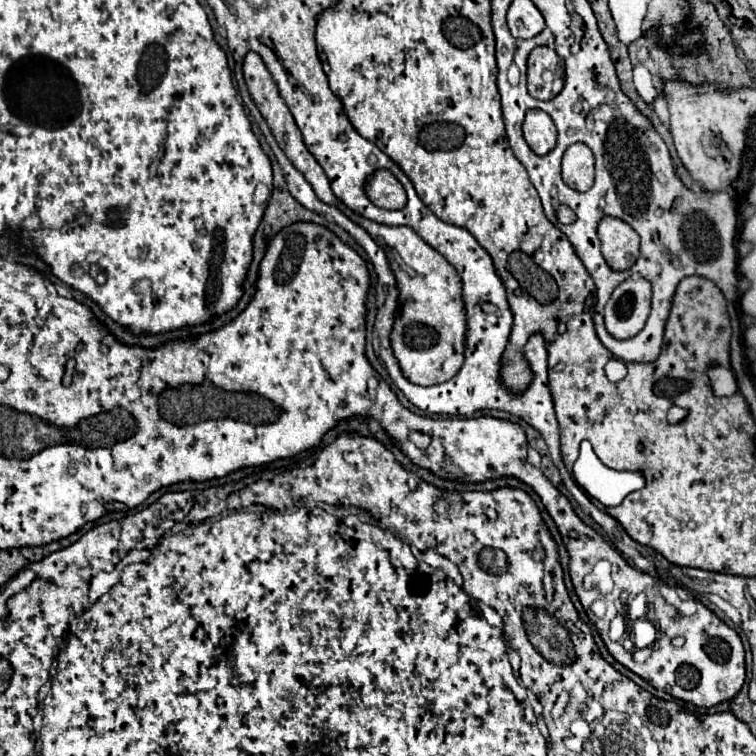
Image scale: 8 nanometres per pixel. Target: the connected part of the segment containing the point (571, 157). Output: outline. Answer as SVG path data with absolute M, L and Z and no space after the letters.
M585 143L571 145L563 155L563 181L577 191L589 191L595 175L595 159Z

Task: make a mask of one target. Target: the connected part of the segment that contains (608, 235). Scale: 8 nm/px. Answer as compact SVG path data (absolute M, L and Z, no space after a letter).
M603 215L597 225L597 235L603 257L611 269L625 271L633 267L639 257L639 235L629 223L623 223L611 215Z

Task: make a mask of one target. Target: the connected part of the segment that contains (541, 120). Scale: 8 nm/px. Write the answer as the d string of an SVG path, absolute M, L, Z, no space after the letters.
M531 109L525 115L523 123L523 133L527 145L537 153L537 155L547 155L555 143L557 143L557 129L551 117L541 111L541 109Z

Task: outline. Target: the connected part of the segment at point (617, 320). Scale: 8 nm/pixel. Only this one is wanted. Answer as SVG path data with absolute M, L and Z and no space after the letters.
M643 277L625 279L605 305L605 327L617 339L635 337L651 311L651 283Z

